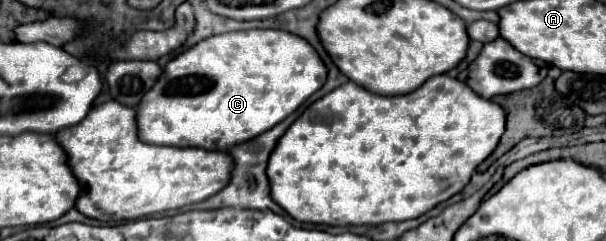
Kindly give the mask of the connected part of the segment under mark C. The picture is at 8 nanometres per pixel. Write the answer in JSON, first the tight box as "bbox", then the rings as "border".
{"bbox":[137,29,327,149],"border":[[[251,29],[215,35],[189,47],[185,53],[167,63],[163,75],[153,89],[143,95],[137,107],[139,139],[155,145],[229,149],[237,143],[253,139],[291,115],[307,101],[327,79],[327,67],[317,51],[293,33],[279,29]]]}

